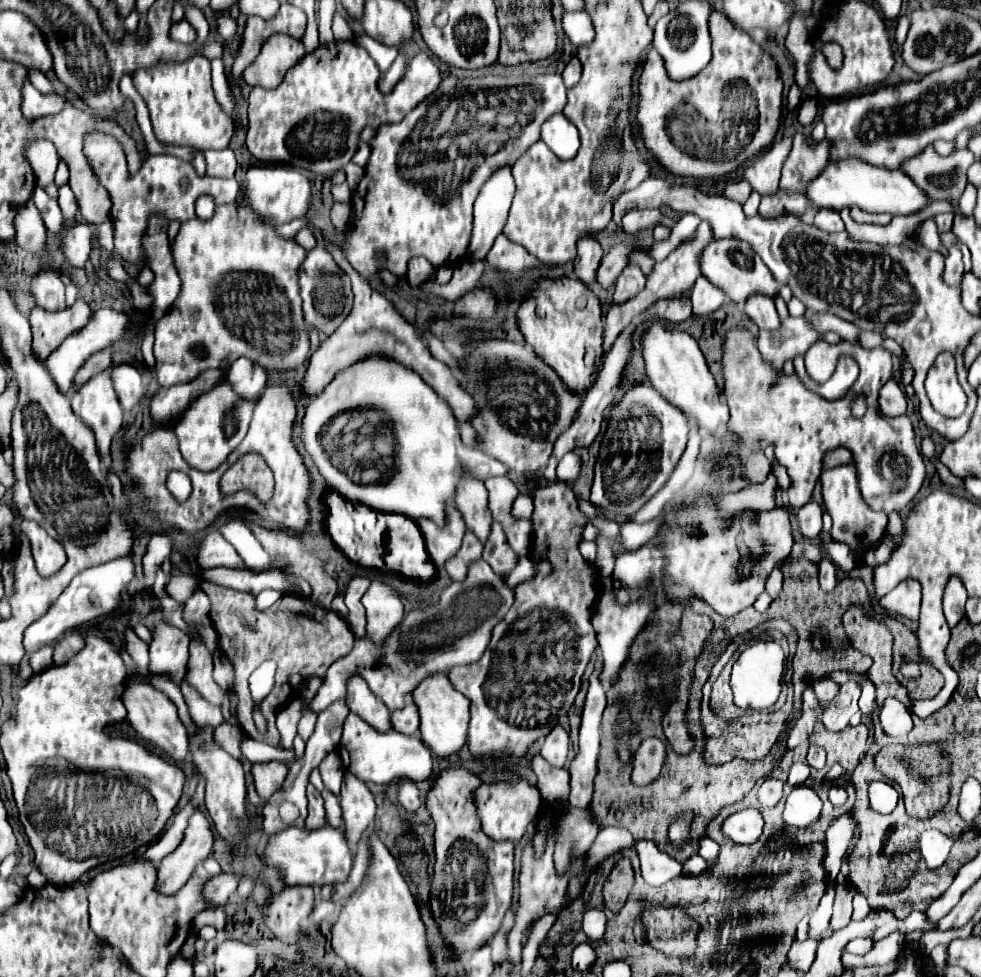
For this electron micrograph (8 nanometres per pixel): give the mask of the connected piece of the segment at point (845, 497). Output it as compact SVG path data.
M852 464L846 466L836 466L832 470L824 470L820 476L822 482L822 500L826 512L832 516L832 530L830 538L834 542L844 542L852 550L864 548L864 540L870 538L870 546L882 540L886 532L886 514L884 512L874 512L864 500L858 490L858 478L856 478L856 468Z

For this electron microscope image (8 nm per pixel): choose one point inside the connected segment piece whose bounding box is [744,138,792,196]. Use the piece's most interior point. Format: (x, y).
(763, 173)

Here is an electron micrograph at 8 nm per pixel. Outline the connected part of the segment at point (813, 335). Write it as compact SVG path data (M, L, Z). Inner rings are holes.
M806 316L782 320L780 330L776 332L760 332L758 334L758 350L764 354L764 360L782 372L784 360L792 360L798 354L804 354L814 342L822 340L822 332L818 332Z

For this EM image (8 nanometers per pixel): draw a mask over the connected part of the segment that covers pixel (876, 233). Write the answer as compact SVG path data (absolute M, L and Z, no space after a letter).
M932 202L930 206L926 206L922 212L912 214L912 216L894 216L888 224L880 226L880 224L858 224L850 218L850 210L844 208L840 212L846 230L856 230L850 232L852 240L858 242L874 242L878 246L894 246L894 244L902 244L906 238L910 238L916 230L916 226L926 220L932 218L938 212L948 212L952 210L950 202Z

